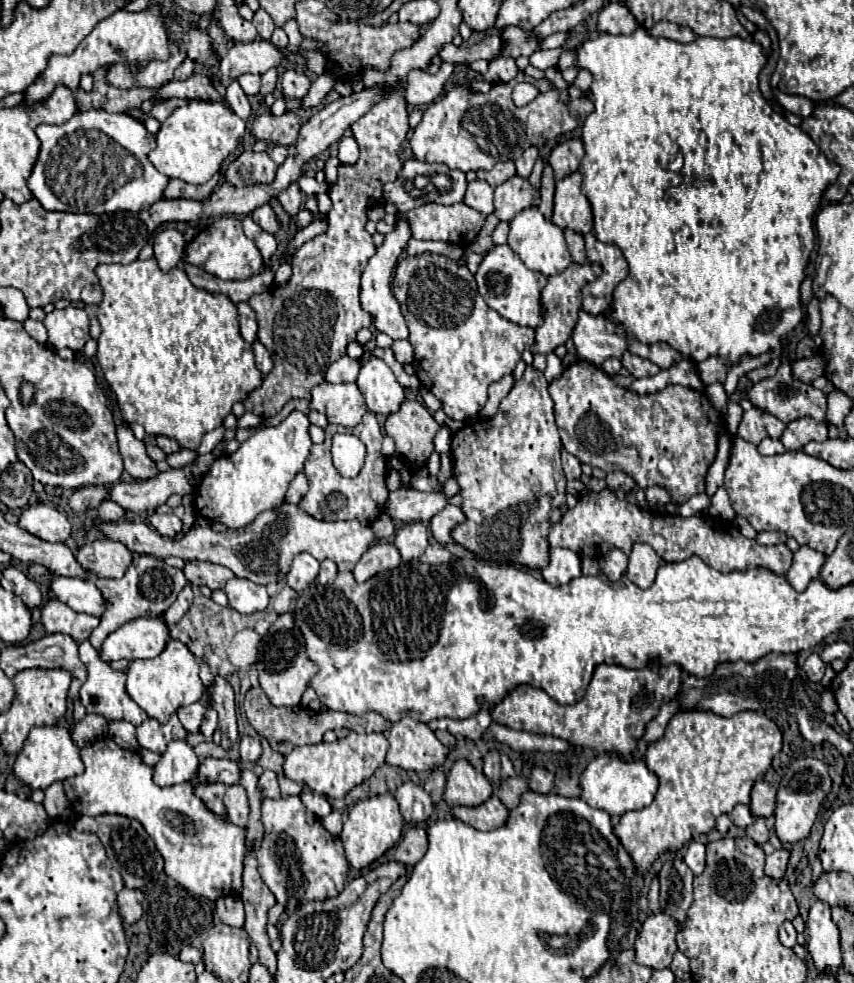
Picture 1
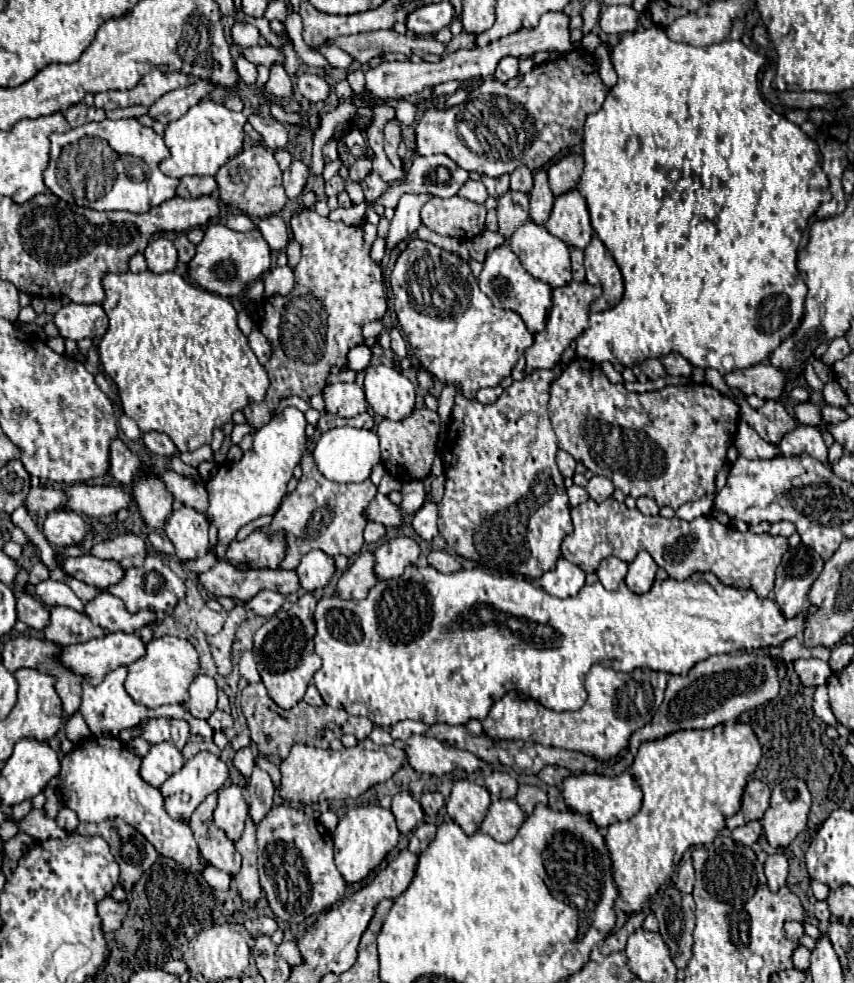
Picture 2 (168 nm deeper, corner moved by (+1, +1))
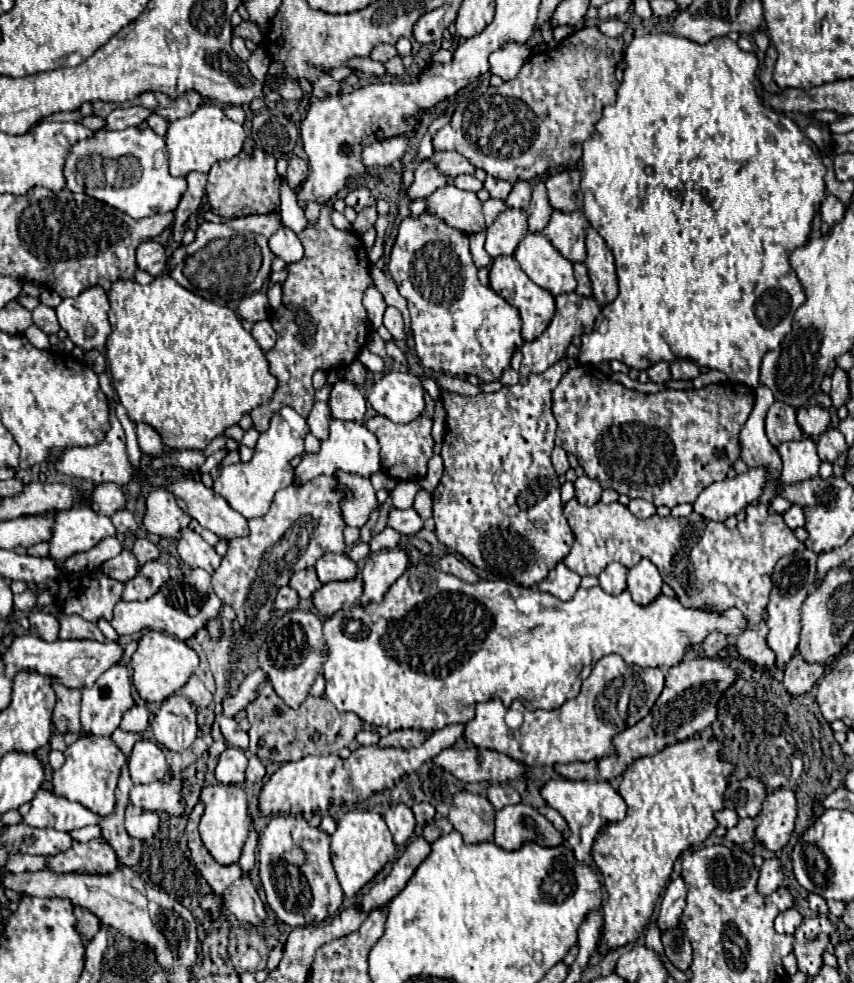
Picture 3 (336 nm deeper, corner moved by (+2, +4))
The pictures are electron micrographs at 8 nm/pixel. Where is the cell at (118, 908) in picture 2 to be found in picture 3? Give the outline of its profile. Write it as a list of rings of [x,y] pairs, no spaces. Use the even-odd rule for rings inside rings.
[[[75,908],[75,918],[77,918],[77,924],[75,924],[77,932],[83,936],[83,942],[89,942],[99,930],[99,924],[101,924],[99,918],[87,912],[85,908]]]

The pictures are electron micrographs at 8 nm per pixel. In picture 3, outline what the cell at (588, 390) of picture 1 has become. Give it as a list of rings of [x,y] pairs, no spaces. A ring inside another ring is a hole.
[[[577,364],[553,390],[553,414],[559,424],[555,444],[565,452],[573,452],[585,474],[591,480],[597,480],[603,490],[611,488],[629,498],[643,498],[655,506],[665,504],[667,508],[673,508],[683,502],[693,502],[703,488],[727,478],[727,472],[739,458],[739,432],[751,414],[753,404],[753,388],[739,382],[709,384],[701,390],[661,390],[657,394],[641,394],[613,382],[591,364]],[[717,448],[725,450],[725,460],[717,460]]]

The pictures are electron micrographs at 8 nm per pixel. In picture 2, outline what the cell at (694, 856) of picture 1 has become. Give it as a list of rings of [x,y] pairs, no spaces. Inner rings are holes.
[[[686,857],[678,869],[678,881],[676,881],[676,887],[684,893],[692,893],[692,887],[694,887],[694,867],[692,867],[692,859]]]

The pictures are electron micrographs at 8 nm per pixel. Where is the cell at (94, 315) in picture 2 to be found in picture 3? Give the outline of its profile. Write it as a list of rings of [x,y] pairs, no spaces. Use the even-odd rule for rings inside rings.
[[[91,286],[75,298],[65,298],[57,308],[61,328],[69,334],[71,342],[81,350],[99,350],[105,354],[105,342],[111,334],[107,320],[109,302],[103,288]]]

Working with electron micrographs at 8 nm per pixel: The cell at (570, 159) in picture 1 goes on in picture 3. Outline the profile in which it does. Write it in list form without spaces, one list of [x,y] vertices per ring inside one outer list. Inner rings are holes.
[[[563,170],[545,180],[549,204],[561,212],[581,210],[581,174],[577,170]]]

